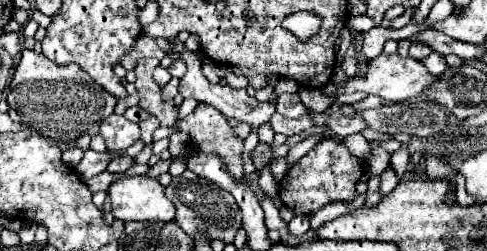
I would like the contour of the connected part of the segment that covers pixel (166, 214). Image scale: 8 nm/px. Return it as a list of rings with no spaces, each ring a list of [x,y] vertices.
[[[144,175],[124,177],[110,185],[114,219],[120,221],[162,221],[168,223],[176,215],[174,203],[164,195],[164,187],[158,179]]]

